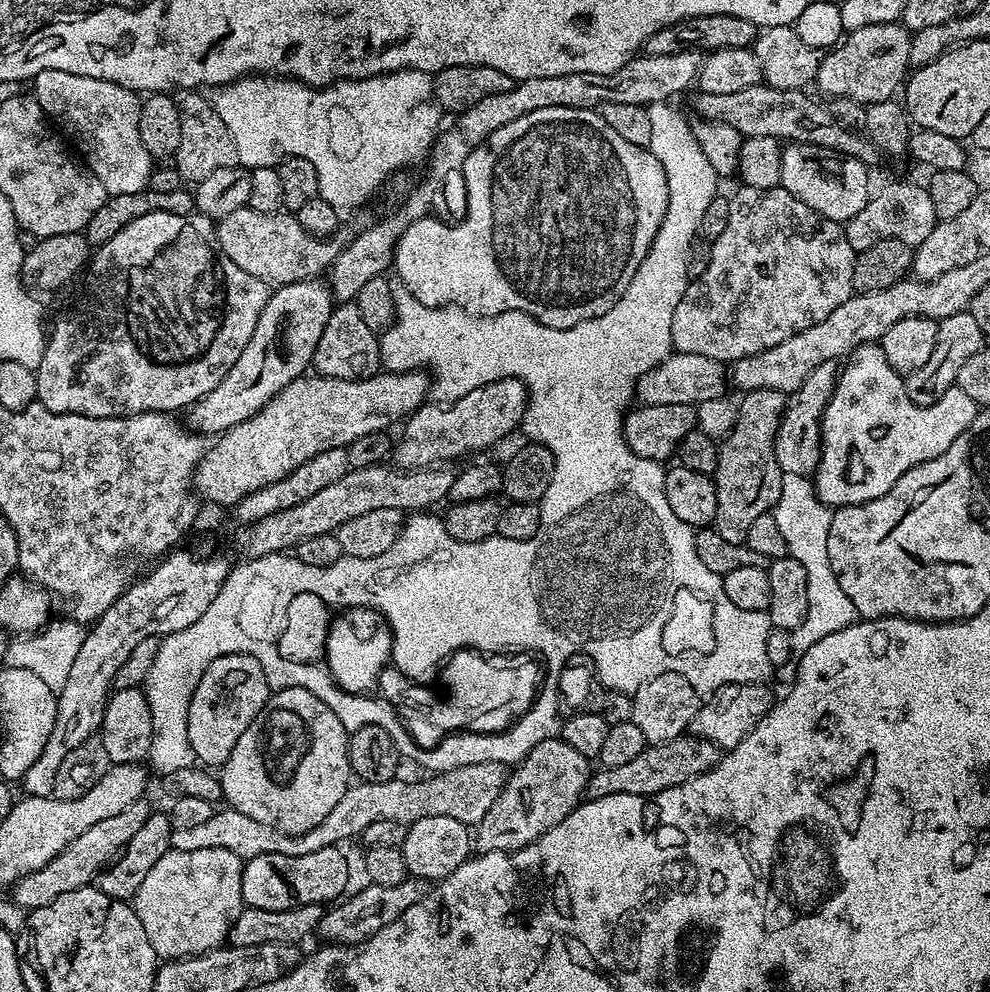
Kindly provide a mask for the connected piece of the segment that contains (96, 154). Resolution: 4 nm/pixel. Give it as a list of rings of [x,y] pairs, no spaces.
[[[42,70],[34,78],[35,84],[34,95],[45,117],[57,129],[60,127],[59,131],[69,141],[76,143],[79,159],[102,182],[109,196],[138,194],[147,189],[154,161],[138,135],[142,100],[137,93],[102,78],[70,74],[66,70]]]

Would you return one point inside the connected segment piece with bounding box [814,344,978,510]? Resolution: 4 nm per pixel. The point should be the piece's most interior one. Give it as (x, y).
(872, 432)

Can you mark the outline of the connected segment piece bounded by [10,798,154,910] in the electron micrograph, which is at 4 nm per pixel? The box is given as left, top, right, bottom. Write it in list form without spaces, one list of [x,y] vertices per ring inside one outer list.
[[[141,798],[130,802],[130,806],[126,806],[126,810],[122,810],[118,814],[110,814],[110,818],[102,818],[102,822],[94,822],[94,826],[90,826],[90,830],[86,830],[78,838],[74,838],[74,842],[70,842],[70,846],[66,846],[66,850],[62,850],[57,856],[50,858],[50,862],[46,862],[46,866],[42,866],[42,870],[34,870],[34,874],[26,874],[26,878],[13,884],[10,889],[11,900],[18,906],[31,910],[50,906],[50,902],[54,902],[54,898],[59,898],[70,890],[89,887],[95,881],[101,868],[124,851],[130,838],[134,838],[134,834],[143,826],[146,818],[150,818],[154,808],[146,801],[147,799]]]

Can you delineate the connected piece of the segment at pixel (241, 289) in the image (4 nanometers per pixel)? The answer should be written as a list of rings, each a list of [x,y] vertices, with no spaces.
[[[151,212],[150,214],[142,214],[142,218],[134,218],[134,222],[130,222],[130,226],[118,230],[118,234],[114,234],[114,238],[110,238],[110,242],[99,245],[91,253],[90,263],[86,268],[86,277],[88,276],[88,285],[84,288],[84,297],[80,300],[77,308],[72,308],[69,312],[64,312],[56,320],[56,325],[51,325],[50,335],[47,337],[44,353],[42,354],[42,362],[34,370],[36,373],[36,400],[46,406],[46,410],[50,410],[54,414],[82,414],[90,418],[114,418],[115,416],[133,416],[134,414],[142,414],[143,412],[166,412],[169,414],[179,413],[181,410],[187,409],[198,398],[202,398],[206,394],[210,394],[210,390],[214,390],[214,386],[218,386],[218,382],[222,382],[222,378],[226,378],[226,370],[230,370],[230,366],[234,366],[234,362],[238,362],[238,354],[242,354],[242,350],[246,350],[246,342],[250,342],[250,334],[254,334],[254,326],[258,326],[258,318],[262,314],[262,310],[268,301],[269,285],[263,284],[258,278],[254,278],[254,274],[246,274],[246,270],[234,266],[234,262],[230,262],[230,258],[226,258],[226,254],[222,254],[222,250],[218,246],[218,238],[216,237],[216,226],[209,216],[201,216],[199,214],[189,214],[187,216],[179,216],[173,212]]]

